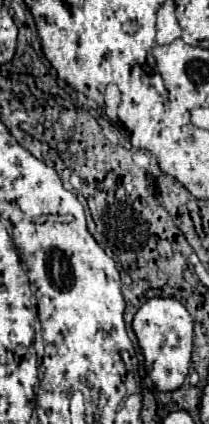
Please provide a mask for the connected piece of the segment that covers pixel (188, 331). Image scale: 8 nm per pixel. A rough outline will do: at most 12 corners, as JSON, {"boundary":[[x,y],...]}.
{"boundary":[[153,297],[131,323],[157,391],[183,385],[193,319]]}

